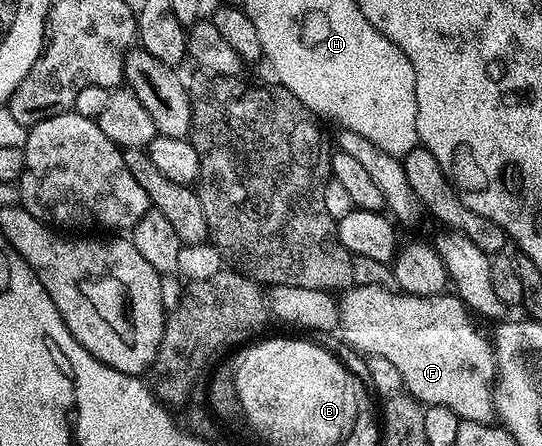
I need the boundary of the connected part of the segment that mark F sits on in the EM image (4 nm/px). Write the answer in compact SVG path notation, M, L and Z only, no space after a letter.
M354 285L350 290L342 291L338 304L338 329L343 330L344 340L363 356L382 356L394 364L397 372L401 372L404 391L412 398L424 407L448 406L460 420L492 421L495 414L495 353L488 337L486 340L471 324L472 317L462 299L451 292L422 298L376 286Z

